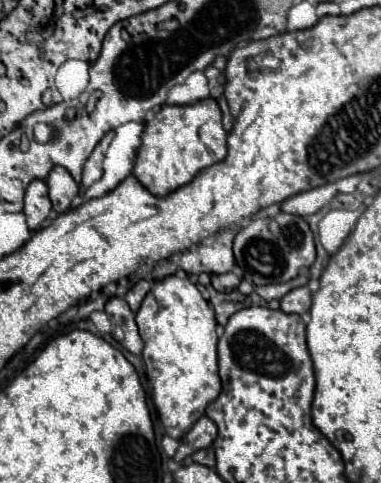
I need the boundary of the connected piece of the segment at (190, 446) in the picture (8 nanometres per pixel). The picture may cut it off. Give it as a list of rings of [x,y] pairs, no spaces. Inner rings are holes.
[[[200,417],[198,423],[194,423],[194,427],[180,439],[180,447],[174,455],[174,461],[184,461],[190,453],[198,451],[198,449],[204,449],[208,447],[218,435],[218,429],[216,425],[208,419],[208,417]]]

